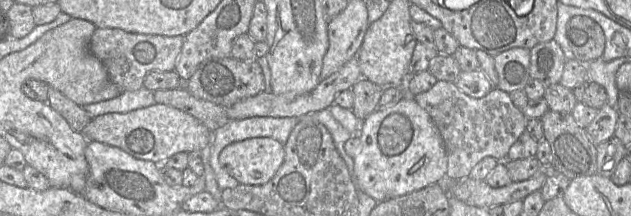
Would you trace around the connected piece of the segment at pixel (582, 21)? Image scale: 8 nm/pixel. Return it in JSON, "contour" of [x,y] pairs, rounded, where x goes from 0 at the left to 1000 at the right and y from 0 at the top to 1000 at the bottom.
{"contour":[[[908,74],[899,106],[899,181],[910,273],[932,296],[951,273],[959,227],[959,162],[952,120],[930,74]]]}

